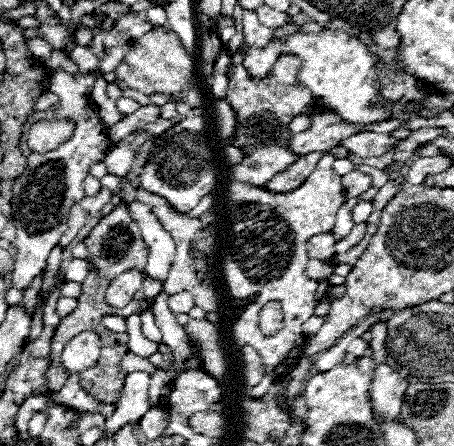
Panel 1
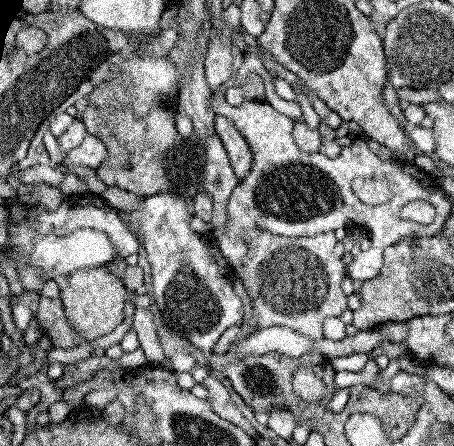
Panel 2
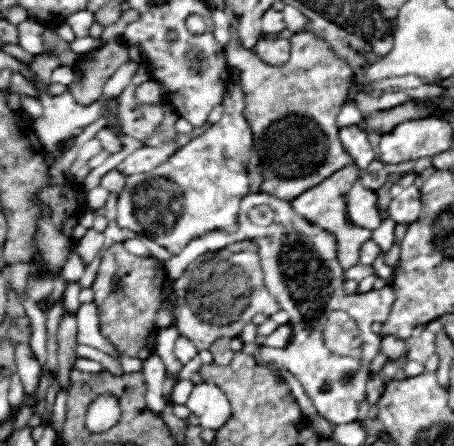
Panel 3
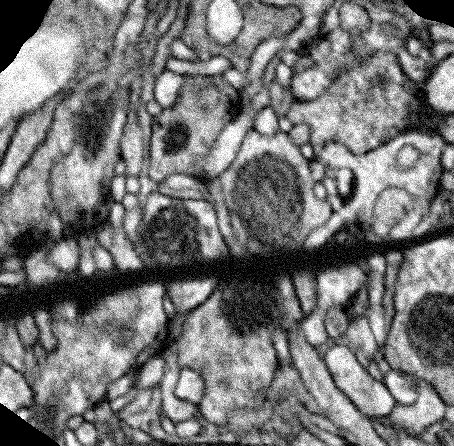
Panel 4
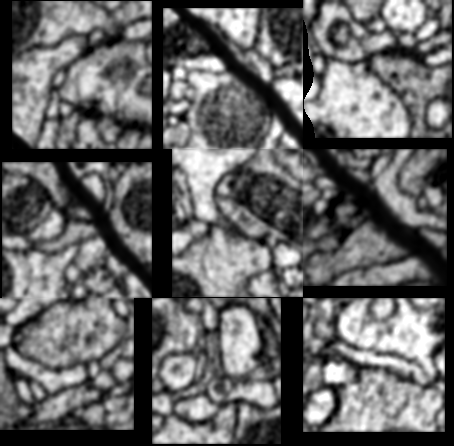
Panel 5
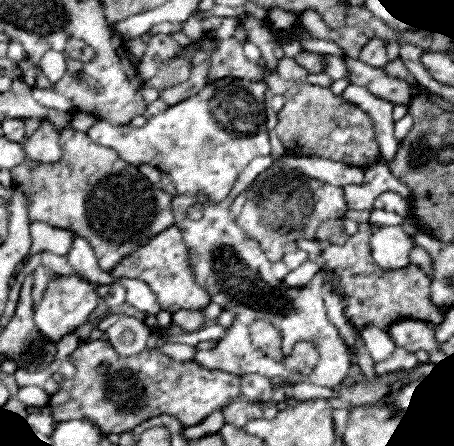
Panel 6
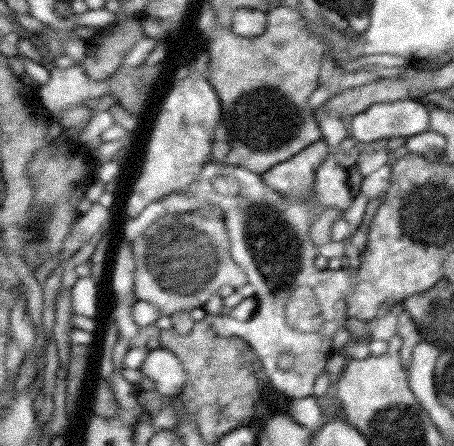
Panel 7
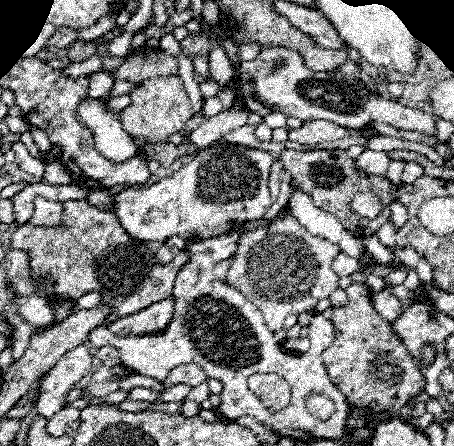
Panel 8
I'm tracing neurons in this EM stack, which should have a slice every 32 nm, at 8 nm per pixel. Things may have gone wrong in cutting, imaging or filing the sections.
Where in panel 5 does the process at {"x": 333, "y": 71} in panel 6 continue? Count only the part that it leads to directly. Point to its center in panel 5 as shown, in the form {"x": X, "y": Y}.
{"x": 104, "y": 381}

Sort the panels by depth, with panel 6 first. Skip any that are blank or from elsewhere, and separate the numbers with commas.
6, 5, 3, 7, 4, 8, 2, 1

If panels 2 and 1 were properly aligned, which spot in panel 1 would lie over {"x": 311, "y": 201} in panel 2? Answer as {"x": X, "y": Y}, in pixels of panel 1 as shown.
{"x": 255, "y": 261}

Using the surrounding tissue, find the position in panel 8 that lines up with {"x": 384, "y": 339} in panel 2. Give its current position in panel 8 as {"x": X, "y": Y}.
{"x": 386, "y": 292}

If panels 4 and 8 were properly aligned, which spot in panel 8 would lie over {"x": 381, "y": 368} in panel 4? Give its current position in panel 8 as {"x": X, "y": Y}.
{"x": 80, "y": 401}

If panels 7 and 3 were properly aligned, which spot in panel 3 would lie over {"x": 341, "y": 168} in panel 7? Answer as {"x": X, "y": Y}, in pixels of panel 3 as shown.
{"x": 370, "y": 190}

